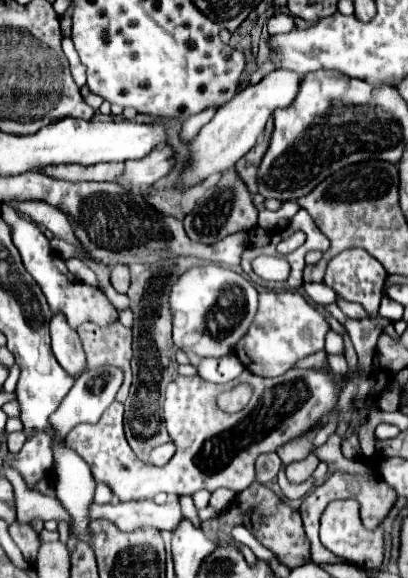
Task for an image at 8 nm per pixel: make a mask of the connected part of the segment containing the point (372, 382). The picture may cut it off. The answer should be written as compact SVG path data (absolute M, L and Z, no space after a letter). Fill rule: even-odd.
M356 365L350 375L336 375L326 367L294 367L286 375L274 379L264 379L252 375L250 371L246 371L244 375L248 375L246 381L248 385L252 385L254 393L246 409L234 415L228 415L216 407L216 395L220 393L220 387L198 379L198 375L178 377L166 387L164 421L166 427L174 431L176 453L164 467L144 465L134 455L124 437L124 409L118 401L114 401L104 411L98 423L80 423L72 427L66 435L66 445L90 465L96 481L110 485L110 489L120 501L150 499L160 491L182 497L192 495L204 487L210 493L218 487L244 491L256 479L254 463L260 453L276 451L284 443L310 435L312 429L324 427L328 423L328 415L334 407L338 407L342 383L348 383L354 377L360 379L360 387L350 401L354 407L358 401L380 397L390 383L390 377L382 369L378 369L378 375L374 377L372 373L362 373L360 365Z

